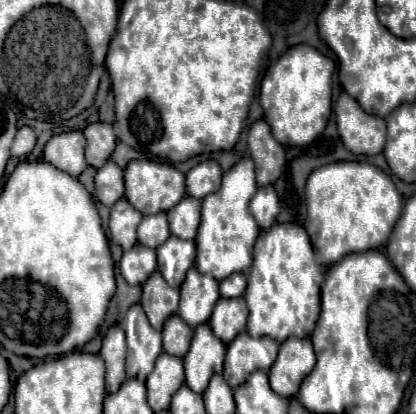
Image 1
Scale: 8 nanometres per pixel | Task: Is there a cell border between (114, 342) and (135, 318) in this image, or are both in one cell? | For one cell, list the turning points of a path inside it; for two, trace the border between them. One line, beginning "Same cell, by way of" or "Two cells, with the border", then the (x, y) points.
Two cells, with the border (119, 325), (119, 327), (122, 327), (124, 329), (128, 347), (127, 360), (125, 361), (125, 371), (127, 372), (127, 378)

